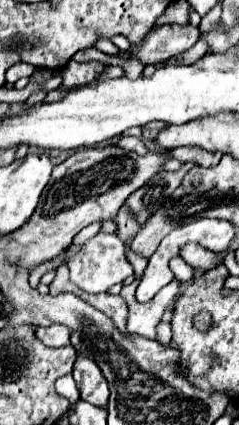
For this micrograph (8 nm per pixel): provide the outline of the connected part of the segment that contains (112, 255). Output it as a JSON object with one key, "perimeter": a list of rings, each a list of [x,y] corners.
{"perimeter":[[[102,233],[92,237],[78,255],[70,257],[68,267],[70,267],[70,281],[88,293],[104,293],[112,285],[124,283],[124,279],[132,275],[132,265],[126,259],[124,243],[116,235],[102,235]]]}

